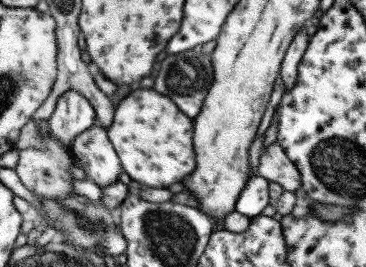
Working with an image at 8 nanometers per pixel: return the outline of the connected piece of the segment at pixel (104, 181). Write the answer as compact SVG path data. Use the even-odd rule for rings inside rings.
M98 124L91 125L74 136L70 148L74 166L81 168L97 187L103 188L118 181L121 166L106 129Z

